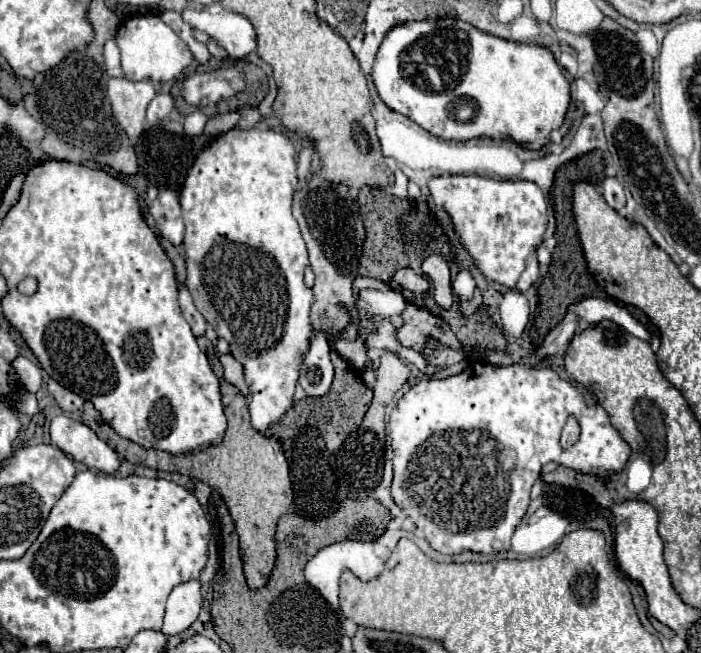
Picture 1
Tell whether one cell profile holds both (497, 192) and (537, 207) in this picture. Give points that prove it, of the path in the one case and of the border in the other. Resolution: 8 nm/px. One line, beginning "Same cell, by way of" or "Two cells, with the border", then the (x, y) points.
Same cell, by way of (528, 190), (538, 202)

